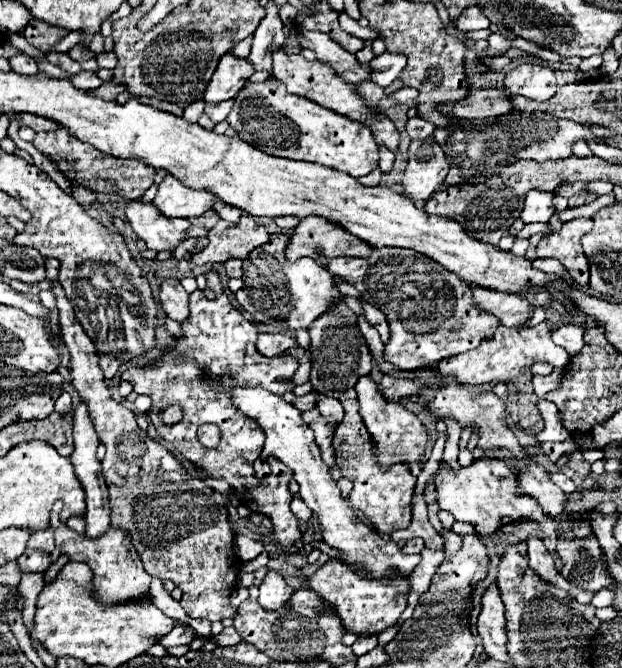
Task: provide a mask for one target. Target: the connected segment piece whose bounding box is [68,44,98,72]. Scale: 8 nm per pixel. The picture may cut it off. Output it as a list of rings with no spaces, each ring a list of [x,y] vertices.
[[[80,44],[72,46],[72,48],[68,50],[68,56],[70,56],[72,60],[76,60],[84,70],[92,70],[92,72],[98,70],[98,64],[96,64],[96,58],[94,58],[94,52],[88,50],[86,46],[80,46]]]

